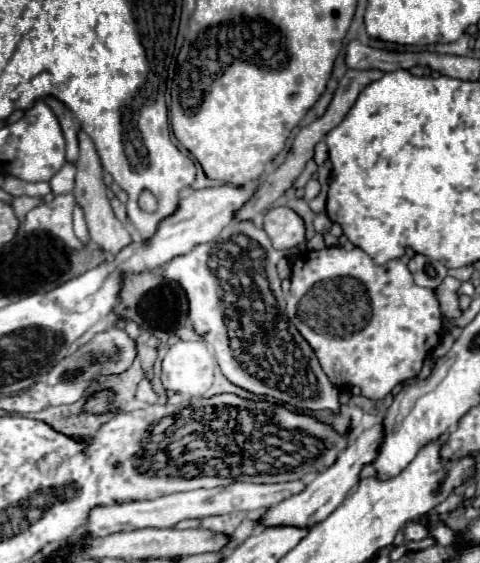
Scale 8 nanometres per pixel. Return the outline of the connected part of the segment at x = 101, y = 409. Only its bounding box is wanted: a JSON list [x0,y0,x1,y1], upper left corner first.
[83,382,123,416]

